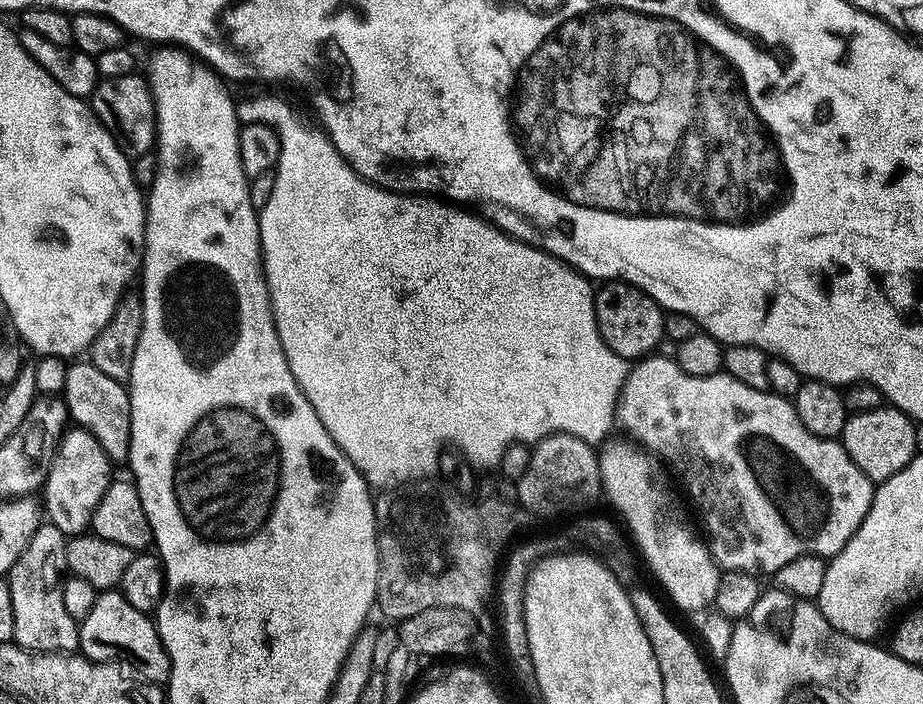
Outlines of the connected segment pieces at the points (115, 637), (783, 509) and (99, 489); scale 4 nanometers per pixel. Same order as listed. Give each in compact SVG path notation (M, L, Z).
M101 591L96 597L93 608L86 614L84 620L79 621L78 627L79 651L89 660L101 662L117 660L125 665L133 664L141 672L139 675L151 684L163 685L171 676L172 660L168 657L168 651L158 634L153 617L130 606L128 599L119 591Z
M652 354L641 359L629 371L628 381L624 384L624 390L620 394L618 405L619 423L624 423L633 432L635 439L640 441L648 450L654 453L661 461L673 464L680 471L680 476L684 479L684 484L688 487L688 492L692 495L692 500L696 503L696 508L700 511L700 516L704 519L703 531L706 533L706 543L712 549L712 557L716 559L721 569L729 572L750 572L761 574L768 572L774 574L786 562L790 562L799 556L822 556L831 558L836 556L850 542L850 538L862 526L866 514L872 508L872 494L874 482L850 458L850 454L844 449L843 443L839 439L826 436L815 436L802 426L802 422L796 413L795 403L791 399L777 396L775 392L769 390L754 390L746 386L746 382L738 382L738 378L727 374L717 374L715 376L691 376L680 369L675 359L668 360L661 354Z
M72 426L65 431L60 447L56 449L56 457L52 459L52 468L42 485L42 504L47 519L58 526L65 537L71 538L89 531L94 510L114 479L112 468L113 461L109 460L100 443L85 428Z

